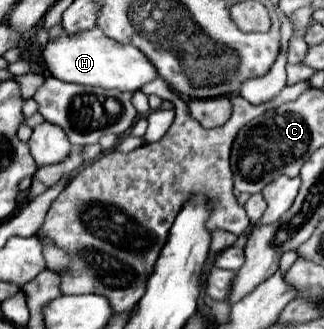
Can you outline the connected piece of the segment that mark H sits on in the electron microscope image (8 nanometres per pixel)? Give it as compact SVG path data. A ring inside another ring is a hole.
M99 28L79 34L63 34L57 40L49 40L49 44L43 48L43 64L51 76L63 82L117 88L129 92L139 90L143 84L157 76L153 64L133 44L113 42Z

